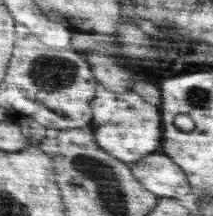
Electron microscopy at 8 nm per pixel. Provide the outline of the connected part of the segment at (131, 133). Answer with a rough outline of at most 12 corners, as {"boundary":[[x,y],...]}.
{"boundary":[[97,84],[89,123],[124,163],[160,151],[161,110]]}

